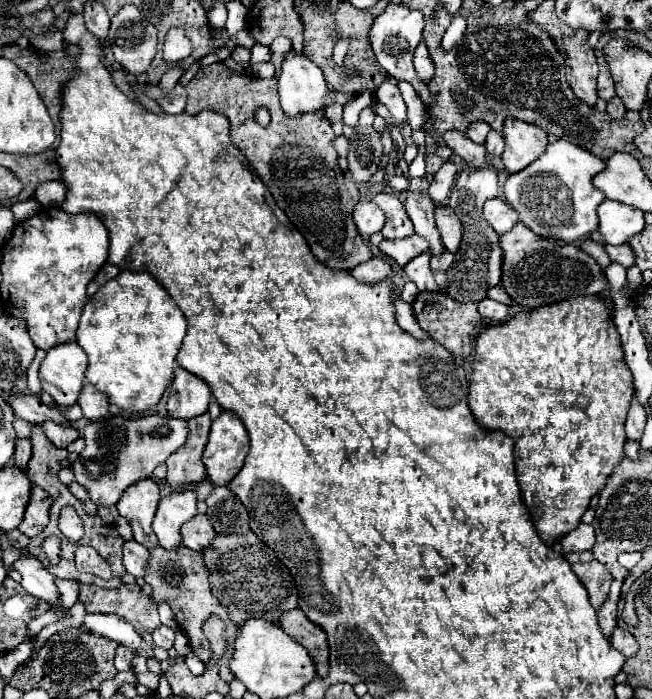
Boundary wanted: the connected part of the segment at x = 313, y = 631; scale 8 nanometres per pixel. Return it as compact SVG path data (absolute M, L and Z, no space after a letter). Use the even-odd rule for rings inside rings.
M300 608L282 614L280 626L296 642L300 642L302 646L306 646L306 650L316 660L318 676L322 676L322 678L328 676L328 670L330 670L330 664L328 664L330 646L328 646L328 640L326 640L326 632L322 632L322 628L318 628L318 624L314 624L312 620L308 620L306 614Z

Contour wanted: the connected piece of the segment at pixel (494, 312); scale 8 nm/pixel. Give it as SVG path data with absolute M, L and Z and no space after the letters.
M484 298L484 300L478 302L478 312L480 312L480 316L490 318L490 320L502 320L508 314L508 306L506 304L500 304L496 300Z

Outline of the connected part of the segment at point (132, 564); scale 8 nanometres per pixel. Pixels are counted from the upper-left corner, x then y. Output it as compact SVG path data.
M136 540L124 542L124 566L128 574L136 574L136 578L144 578L148 560L150 560L150 552L142 544L138 544Z

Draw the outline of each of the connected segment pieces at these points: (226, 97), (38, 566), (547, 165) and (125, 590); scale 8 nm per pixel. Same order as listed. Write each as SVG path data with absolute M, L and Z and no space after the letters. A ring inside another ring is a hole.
M222 62L200 68L198 74L192 78L192 82L186 86L186 94L188 94L188 104L186 104L188 114L196 116L198 112L208 108L212 112L224 114L230 120L232 144L248 158L250 166L260 174L262 182L272 192L276 204L286 212L290 222L304 234L316 260L320 260L322 264L326 264L332 270L352 270L358 264L372 258L372 250L362 240L360 234L348 236L348 234L354 234L354 230L356 230L350 224L352 224L352 210L354 210L356 202L360 200L360 192L358 192L356 182L352 178L346 178L338 166L338 152L332 146L332 140L336 136L334 136L324 112L318 110L318 112L306 112L298 118L288 118L288 116L284 116L284 112L278 104L278 92L276 92L274 78L262 80L262 78L254 78L254 76L238 76ZM260 106L266 106L270 110L272 122L268 128L260 128L254 122L254 110Z
M28 554L26 558L14 562L14 568L22 574L22 582L20 582L22 588L26 592L30 592L32 596L48 602L48 606L50 606L44 614L40 614L38 618L34 618L28 624L30 626L30 632L28 632L30 636L38 634L46 624L62 622L62 620L68 618L68 610L60 608L60 592L54 584L54 580L56 580L54 574L50 574L36 556Z
M554 140L548 144L546 152L530 164L530 168L510 174L504 184L506 202L518 212L520 222L524 222L538 236L562 240L566 244L578 242L598 228L596 208L606 196L592 186L592 178L602 168L604 162L598 156L566 140Z
M80 584L80 596L86 602L88 612L106 612L124 616L130 624L134 624L138 632L142 628L152 632L156 626L160 626L154 600L146 596L138 584L134 586L122 584L120 588L114 590L98 588L92 584Z

